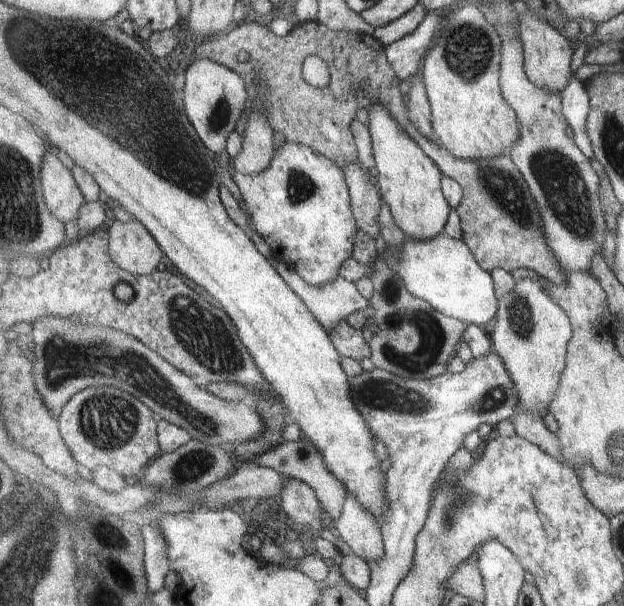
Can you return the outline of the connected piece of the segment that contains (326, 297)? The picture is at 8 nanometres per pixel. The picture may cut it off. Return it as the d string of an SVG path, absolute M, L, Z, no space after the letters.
M278 262L275 270L282 276L282 279L288 286L298 294L298 297L302 298L304 304L308 306L310 313L316 316L316 320L323 325L328 334L334 332L334 328L336 328L339 322L347 321L352 314L362 310L370 312L371 304L360 294L357 284L353 284L343 277L339 277L335 282L328 282L325 286L312 286L312 284L305 282L304 278L301 278L296 270L285 263Z

